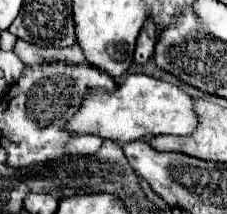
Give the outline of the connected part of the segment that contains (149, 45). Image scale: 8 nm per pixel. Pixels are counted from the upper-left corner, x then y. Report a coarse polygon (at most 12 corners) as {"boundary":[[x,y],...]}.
{"boundary":[[148,16],[136,42],[134,60],[150,60],[156,44],[156,24]]}

